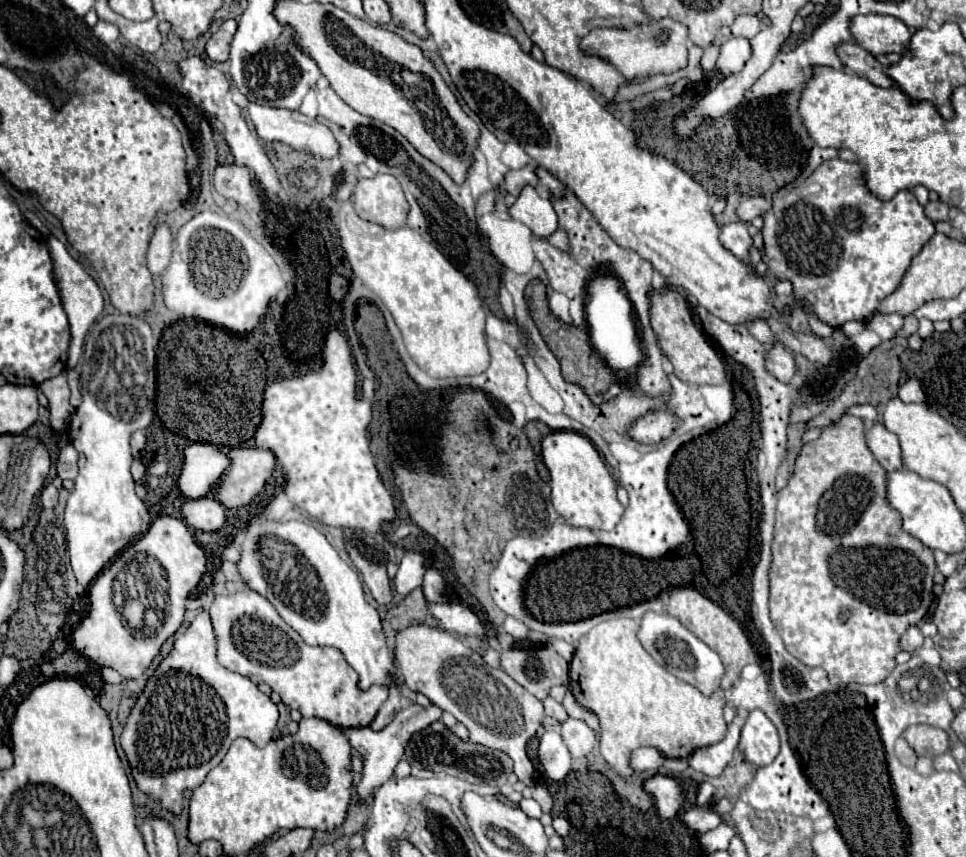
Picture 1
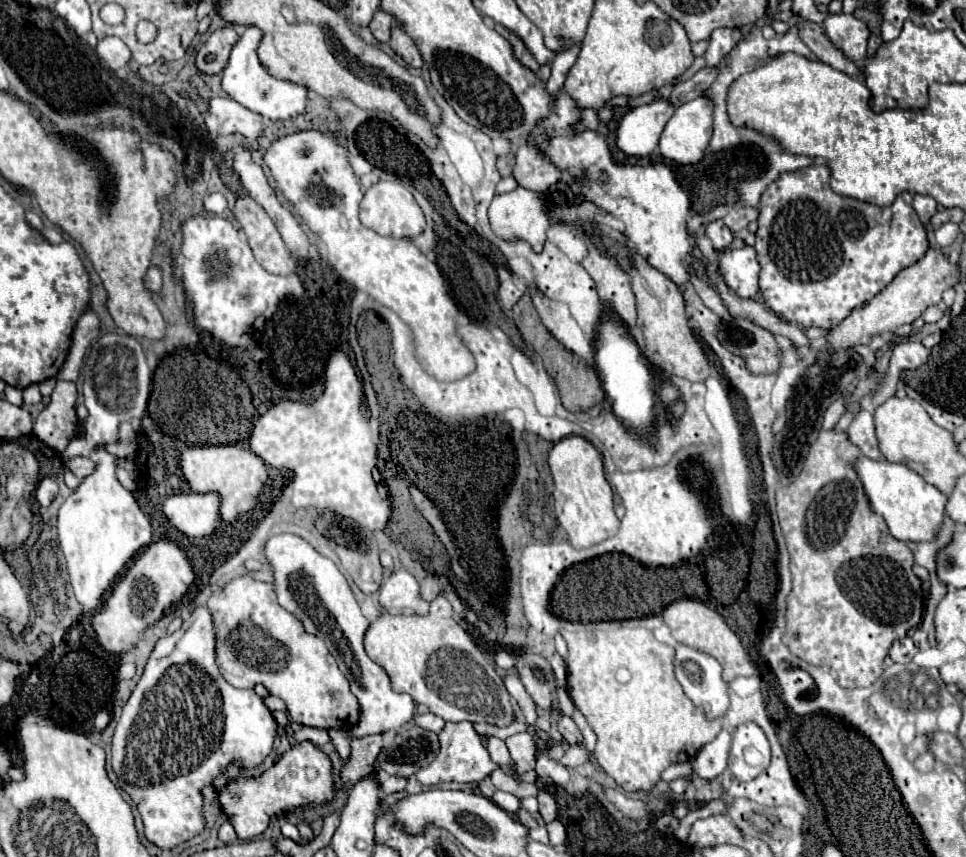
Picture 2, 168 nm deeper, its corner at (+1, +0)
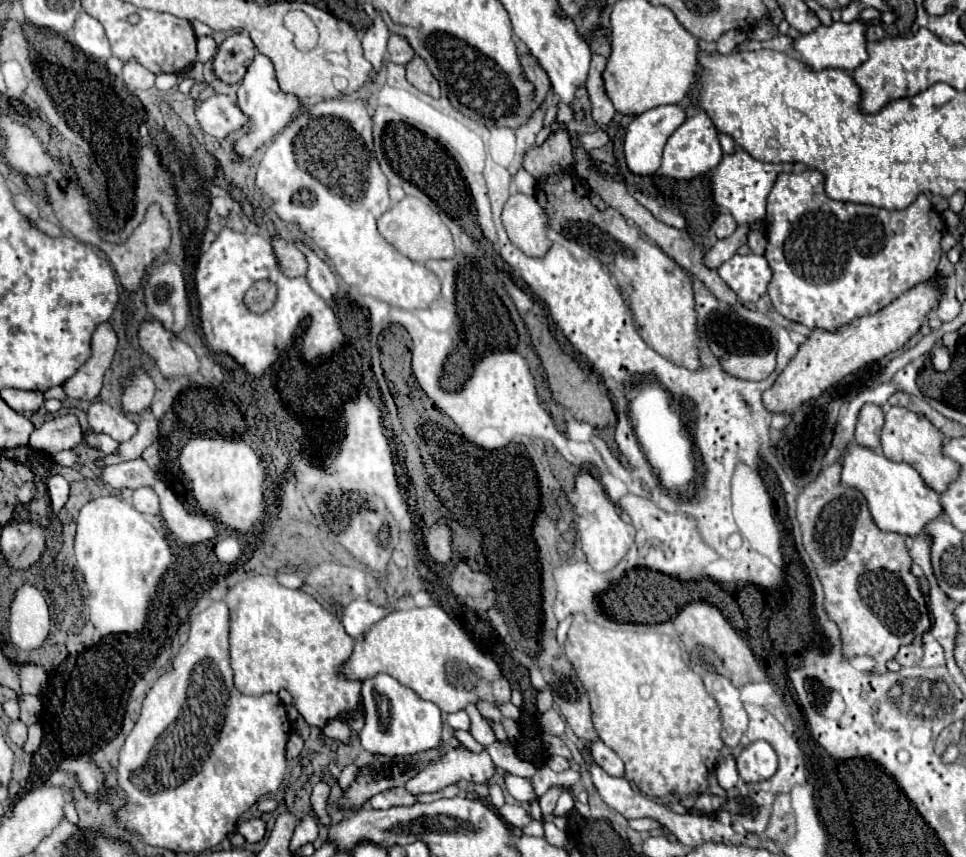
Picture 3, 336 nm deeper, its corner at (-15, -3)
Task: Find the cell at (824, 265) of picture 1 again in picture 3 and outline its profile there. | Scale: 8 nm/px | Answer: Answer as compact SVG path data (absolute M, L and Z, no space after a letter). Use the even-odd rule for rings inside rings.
M820 171L780 173L768 195L764 221L768 237L764 257L772 269L772 281L768 283L770 301L780 315L808 329L834 331L856 317L884 309L914 285L938 275L944 221L924 193L920 193L910 207L888 211L872 205L832 201L824 193L824 175Z

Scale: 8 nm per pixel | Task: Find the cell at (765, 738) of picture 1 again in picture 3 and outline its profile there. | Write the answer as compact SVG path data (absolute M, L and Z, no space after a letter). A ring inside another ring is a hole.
M756 741L742 749L742 753L736 757L736 767L746 783L758 783L776 773L778 757L766 741Z

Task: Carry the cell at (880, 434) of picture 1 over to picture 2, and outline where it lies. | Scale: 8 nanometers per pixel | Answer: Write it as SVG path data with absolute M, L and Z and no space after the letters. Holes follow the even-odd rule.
M860 410L856 414L856 418L852 420L850 428L848 428L848 436L850 440L862 450L864 456L872 458L872 460L880 460L880 446L876 442L876 432L874 432L874 422L872 422L872 412L868 410Z

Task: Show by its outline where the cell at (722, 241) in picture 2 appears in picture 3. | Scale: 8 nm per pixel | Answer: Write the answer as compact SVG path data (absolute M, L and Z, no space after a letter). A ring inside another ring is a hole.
M720 211L712 223L712 229L714 229L714 235L718 239L724 239L724 237L730 237L734 231L736 231L736 221L734 217L728 213L728 211Z

